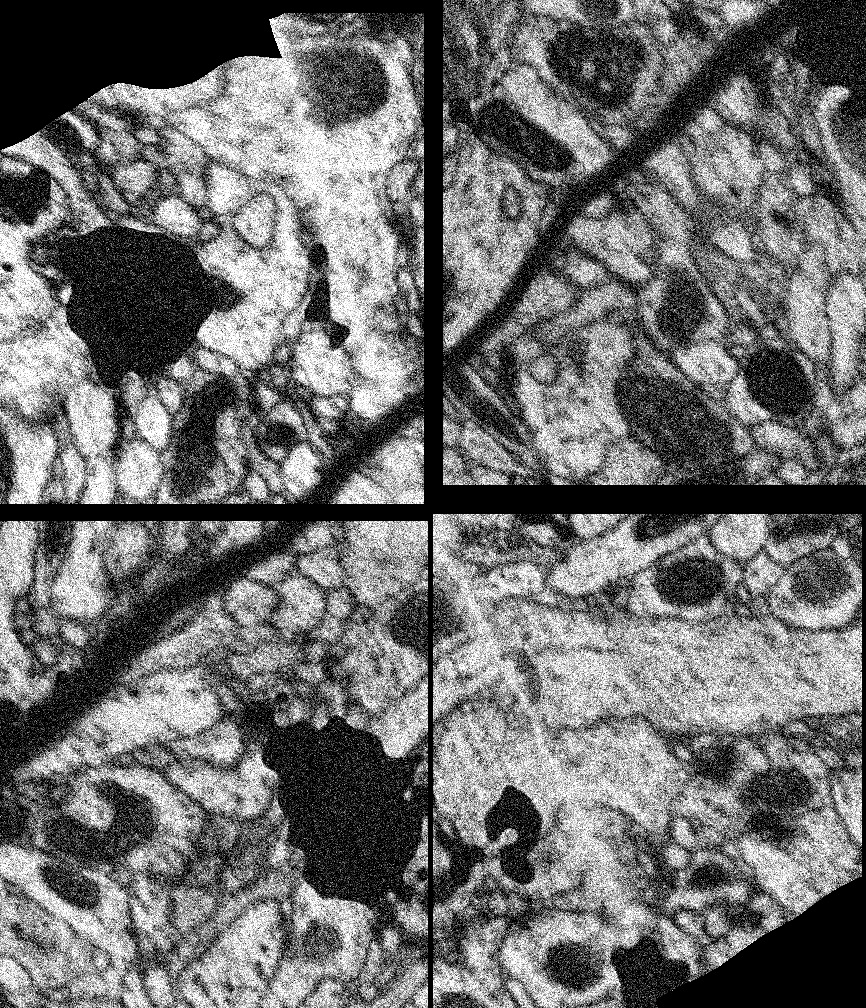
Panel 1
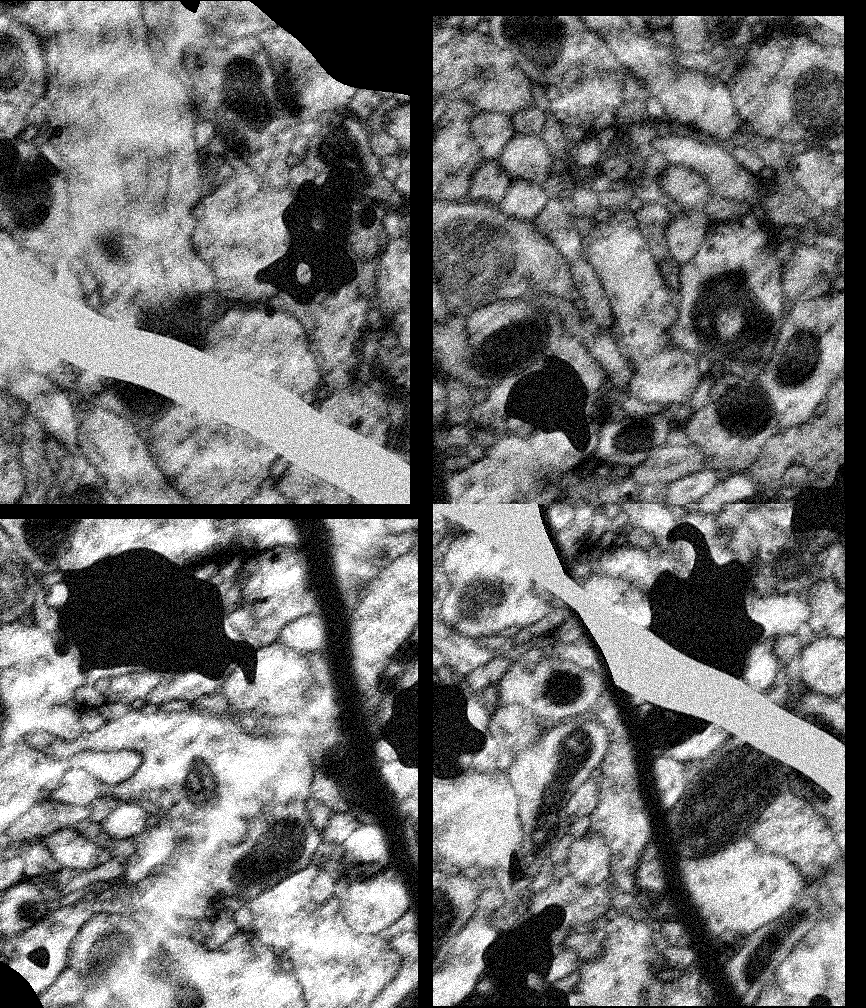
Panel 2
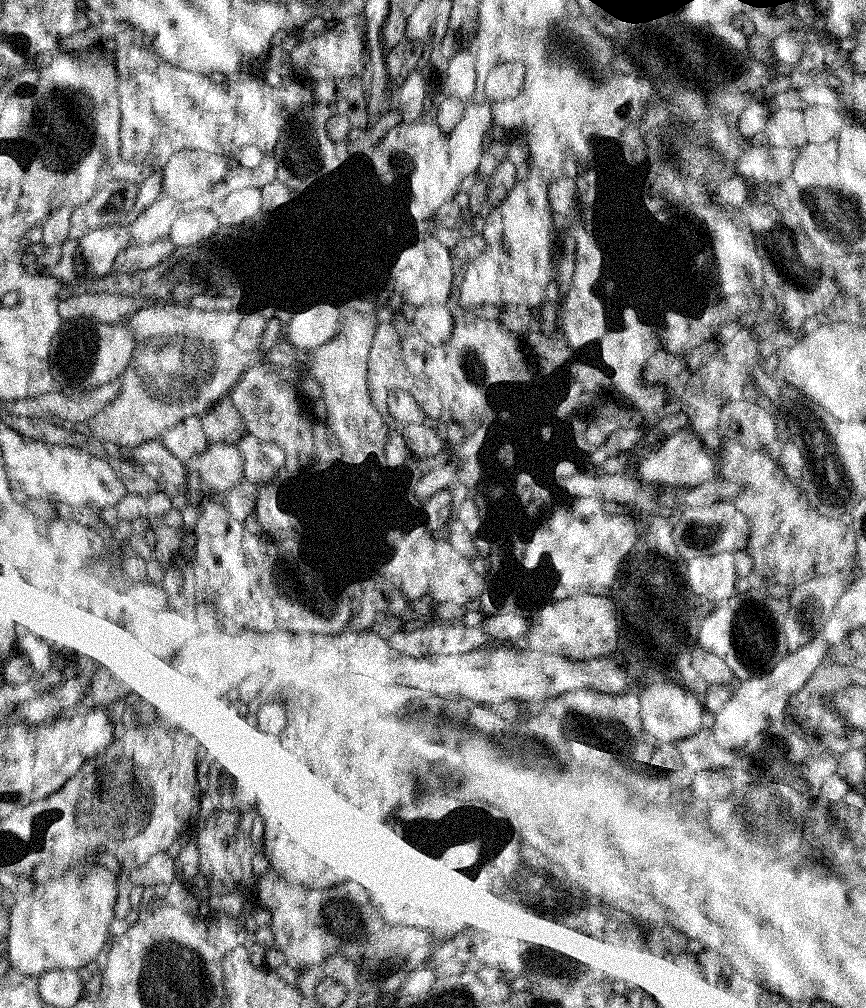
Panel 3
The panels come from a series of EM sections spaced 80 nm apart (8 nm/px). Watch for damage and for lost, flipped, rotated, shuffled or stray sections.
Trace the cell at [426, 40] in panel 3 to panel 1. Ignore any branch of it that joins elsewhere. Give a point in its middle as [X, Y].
[135, 177]

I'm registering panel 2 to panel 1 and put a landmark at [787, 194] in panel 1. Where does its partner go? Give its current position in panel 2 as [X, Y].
[541, 682]

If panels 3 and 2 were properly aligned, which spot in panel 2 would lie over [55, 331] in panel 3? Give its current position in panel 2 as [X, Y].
[513, 372]

